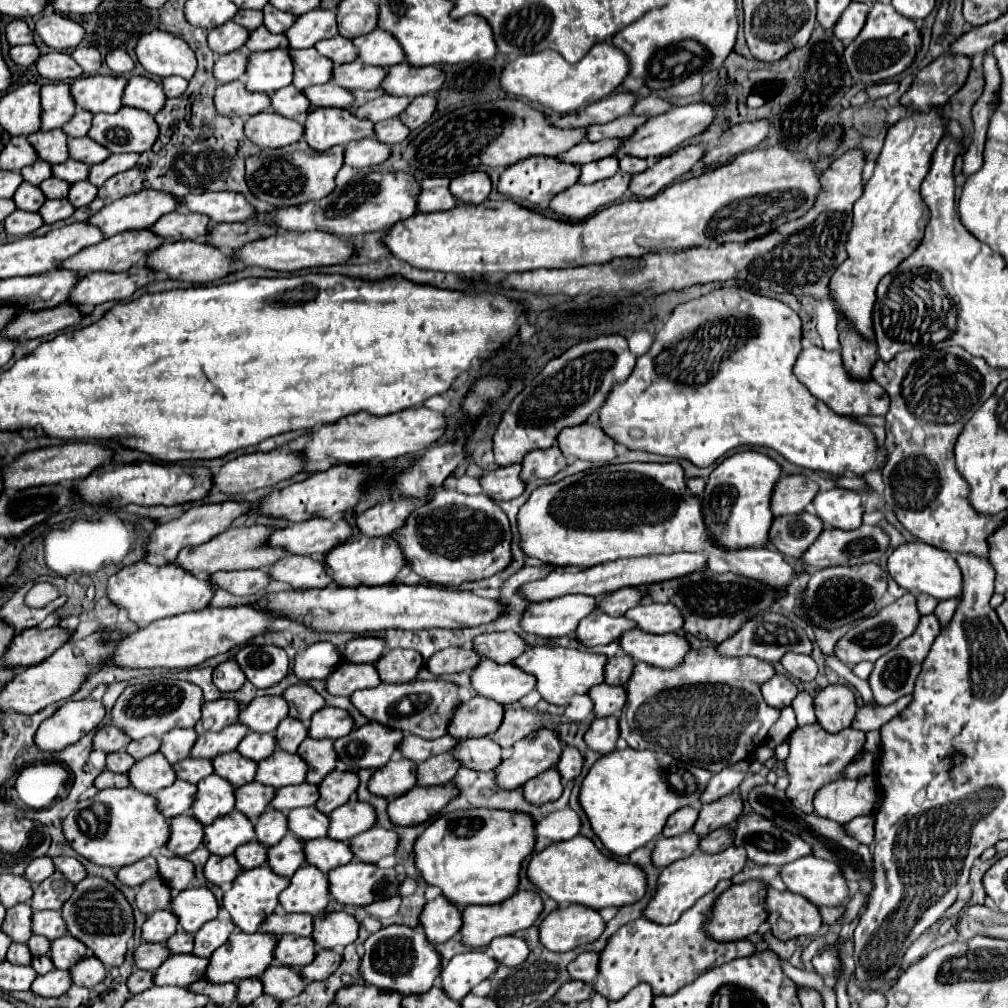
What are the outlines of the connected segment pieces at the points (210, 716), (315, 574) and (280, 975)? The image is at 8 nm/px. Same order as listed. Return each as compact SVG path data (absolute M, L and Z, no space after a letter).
M220 698L214 702L204 702L202 704L202 718L196 722L194 730L198 734L202 734L206 730L220 732L222 728L236 722L238 712L240 712L240 704L232 698Z
M282 556L270 570L272 580L286 582L292 588L324 588L332 584L328 574L310 556Z
M270 964L262 976L260 982L264 986L264 994L284 1002L290 1000L292 996L300 994L304 990L304 980L300 980L300 974L288 966L282 964Z

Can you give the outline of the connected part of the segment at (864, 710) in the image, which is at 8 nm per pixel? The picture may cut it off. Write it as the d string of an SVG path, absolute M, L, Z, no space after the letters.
M908 694L908 696L902 696L898 702L894 702L894 704L890 704L890 706L878 706L876 702L874 702L874 704L862 704L860 710L858 710L856 716L854 716L852 728L864 730L864 732L878 730L884 720L890 720L892 716L900 714L910 702L912 702L912 696Z

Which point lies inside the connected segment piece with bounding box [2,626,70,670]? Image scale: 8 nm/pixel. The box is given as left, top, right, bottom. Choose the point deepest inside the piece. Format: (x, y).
(30, 647)

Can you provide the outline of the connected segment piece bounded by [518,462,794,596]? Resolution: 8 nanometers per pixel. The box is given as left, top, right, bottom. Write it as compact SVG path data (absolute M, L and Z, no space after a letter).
M678 462L650 464L602 464L554 484L538 486L518 512L520 548L526 556L554 566L592 568L628 556L668 552L708 552L709 568L716 573L733 572L772 584L782 596L794 580L792 566L772 548L726 550L712 540L704 522L700 498L686 488L684 470Z

